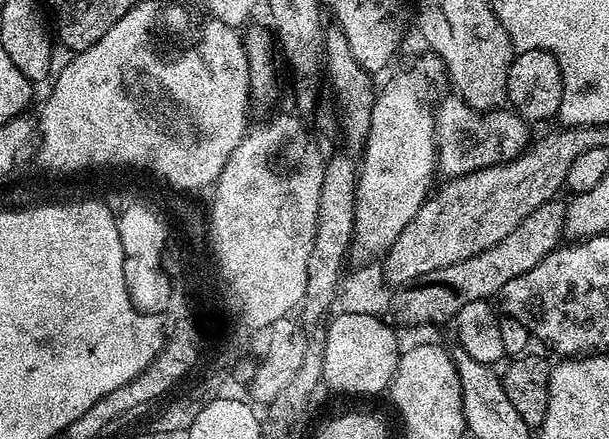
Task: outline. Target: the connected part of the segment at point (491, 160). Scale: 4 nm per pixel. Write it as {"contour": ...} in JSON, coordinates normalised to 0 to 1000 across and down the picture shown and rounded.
{"contour":[[[741,221],[718,237],[713,264],[713,326],[719,335],[716,374],[727,401],[744,403],[785,390],[791,380],[806,380],[816,371],[831,371],[856,353],[872,323],[872,292],[862,271],[846,262],[842,251],[788,255],[775,248],[760,226]]]}

